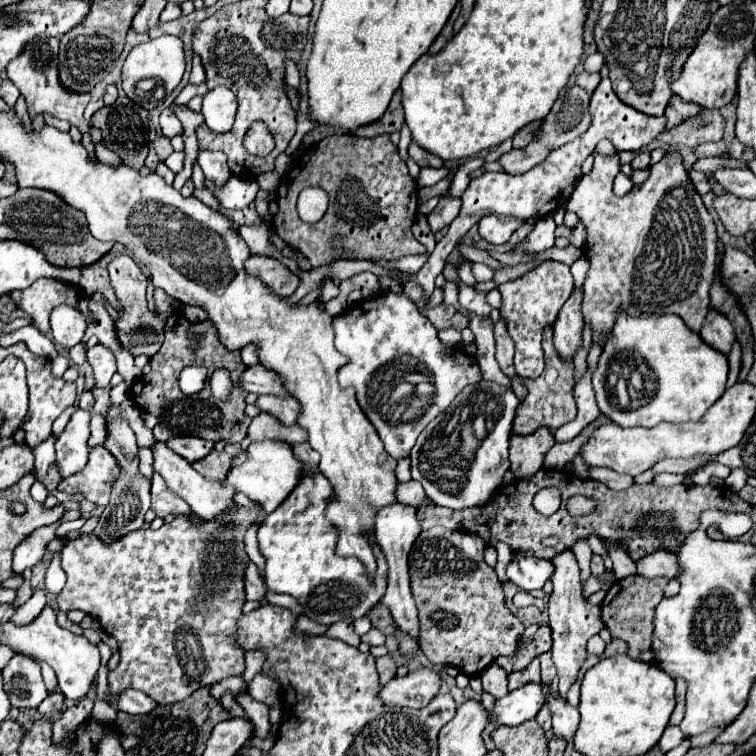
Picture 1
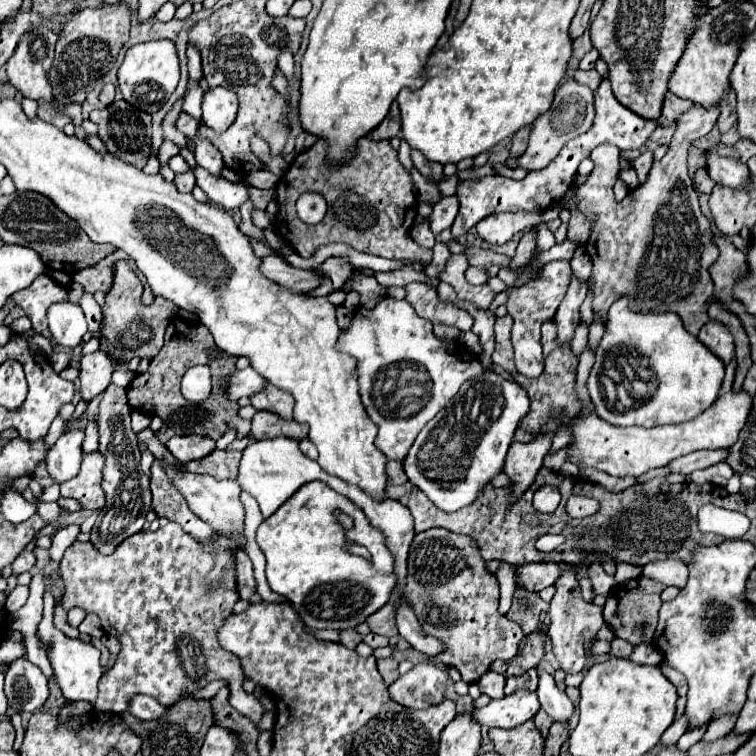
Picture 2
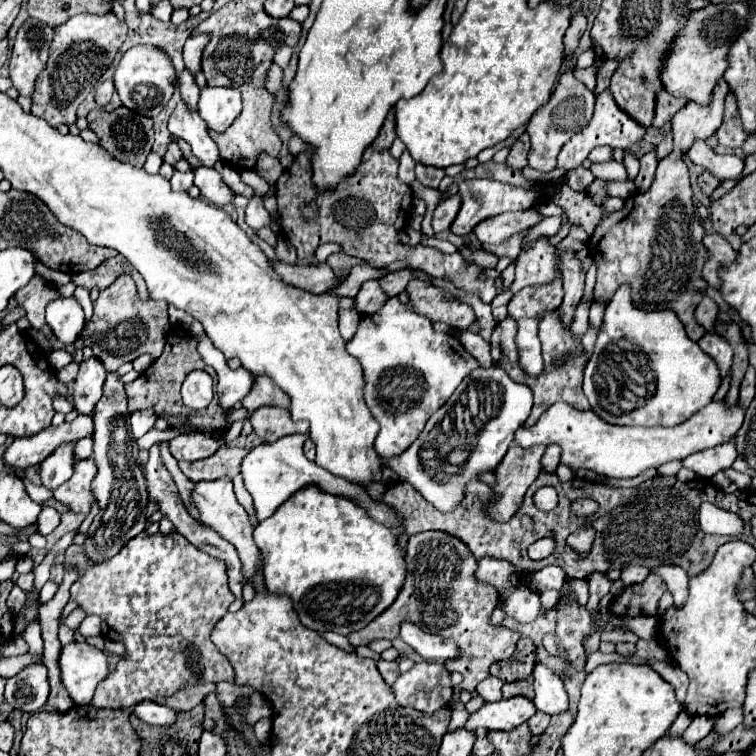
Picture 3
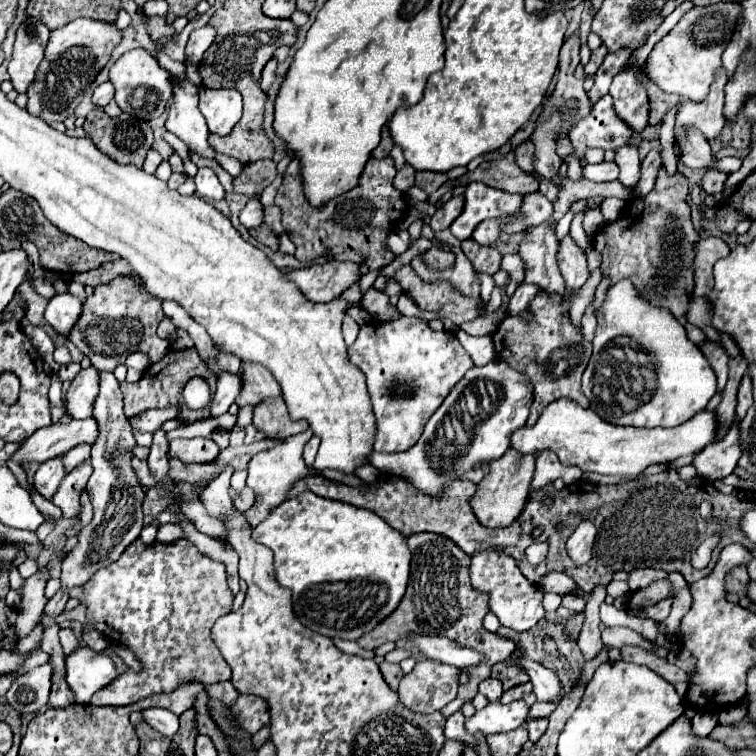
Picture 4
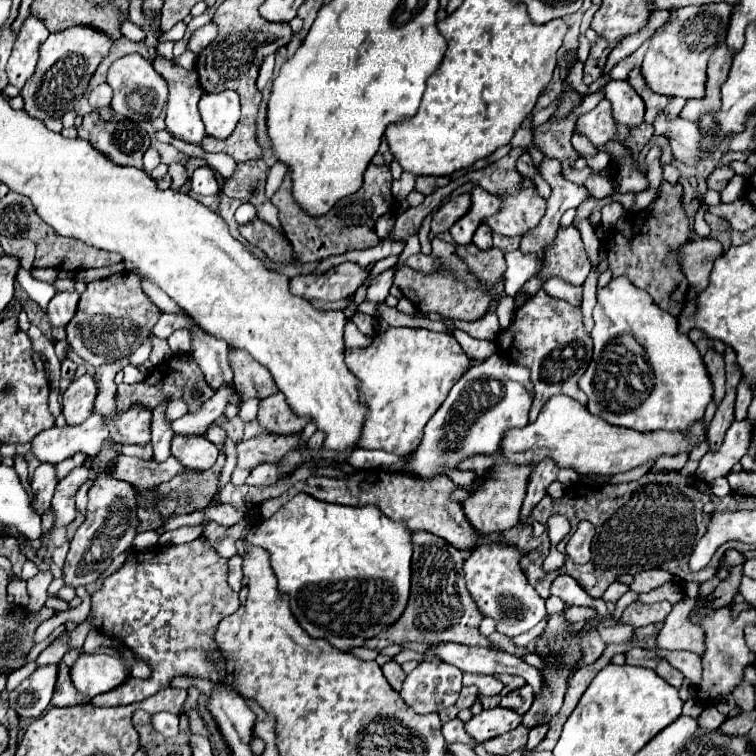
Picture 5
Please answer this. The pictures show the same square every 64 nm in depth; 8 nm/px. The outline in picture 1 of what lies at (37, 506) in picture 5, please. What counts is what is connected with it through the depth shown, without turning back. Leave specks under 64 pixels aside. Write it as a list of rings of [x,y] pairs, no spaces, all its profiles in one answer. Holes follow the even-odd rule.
[[[76,408],[66,430],[56,440],[56,466],[62,478],[68,478],[84,468],[88,462],[88,420],[90,412]]]

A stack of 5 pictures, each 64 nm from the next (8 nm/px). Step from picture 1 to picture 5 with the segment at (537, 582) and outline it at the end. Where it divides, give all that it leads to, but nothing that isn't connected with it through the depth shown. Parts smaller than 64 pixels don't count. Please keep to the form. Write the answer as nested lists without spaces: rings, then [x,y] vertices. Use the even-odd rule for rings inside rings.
[[[558,576],[550,588],[550,592],[558,598],[562,598],[562,602],[566,606],[584,606],[584,608],[596,608],[601,617],[607,616],[607,606],[602,600],[588,596],[580,584],[570,578],[570,576]]]

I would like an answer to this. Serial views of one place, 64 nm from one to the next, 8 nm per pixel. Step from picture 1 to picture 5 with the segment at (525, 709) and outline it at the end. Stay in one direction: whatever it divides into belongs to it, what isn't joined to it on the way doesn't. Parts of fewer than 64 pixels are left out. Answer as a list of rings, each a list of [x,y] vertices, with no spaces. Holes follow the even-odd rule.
[[[496,706],[492,710],[482,710],[478,716],[472,716],[464,724],[464,728],[474,742],[482,744],[490,738],[496,738],[504,732],[514,730],[520,724],[520,720],[522,720],[522,716],[516,714],[514,710],[506,710],[506,708]]]

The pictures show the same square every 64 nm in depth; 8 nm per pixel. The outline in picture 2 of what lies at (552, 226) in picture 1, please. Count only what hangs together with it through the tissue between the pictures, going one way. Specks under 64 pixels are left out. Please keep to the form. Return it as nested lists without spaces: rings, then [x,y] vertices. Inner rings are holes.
[[[545,223],[540,224],[537,228],[536,239],[536,246],[542,251],[549,250],[557,243],[554,234],[548,229]]]

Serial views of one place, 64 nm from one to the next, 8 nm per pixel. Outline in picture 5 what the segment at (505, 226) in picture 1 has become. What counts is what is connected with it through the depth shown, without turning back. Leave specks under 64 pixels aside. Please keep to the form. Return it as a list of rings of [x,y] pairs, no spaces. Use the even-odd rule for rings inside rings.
[[[480,224],[480,228],[476,230],[476,234],[474,234],[474,244],[476,244],[480,250],[492,248],[492,230],[490,230],[486,224]]]

